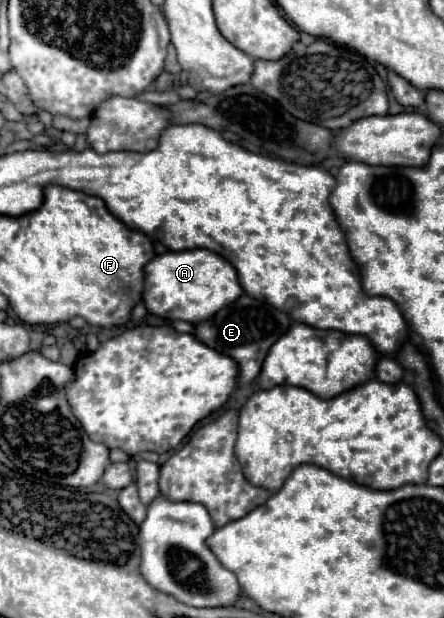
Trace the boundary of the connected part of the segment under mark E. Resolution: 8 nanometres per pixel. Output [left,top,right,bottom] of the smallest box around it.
[194,295,294,385]

